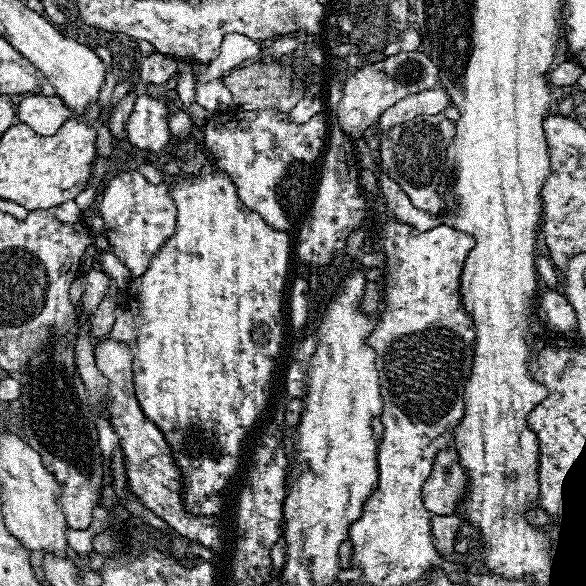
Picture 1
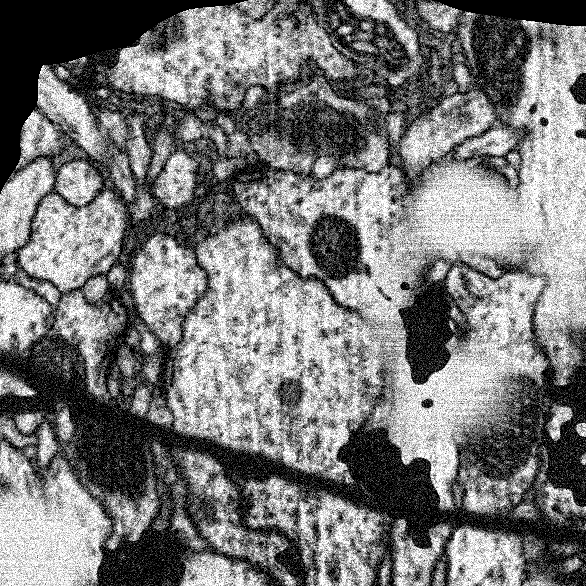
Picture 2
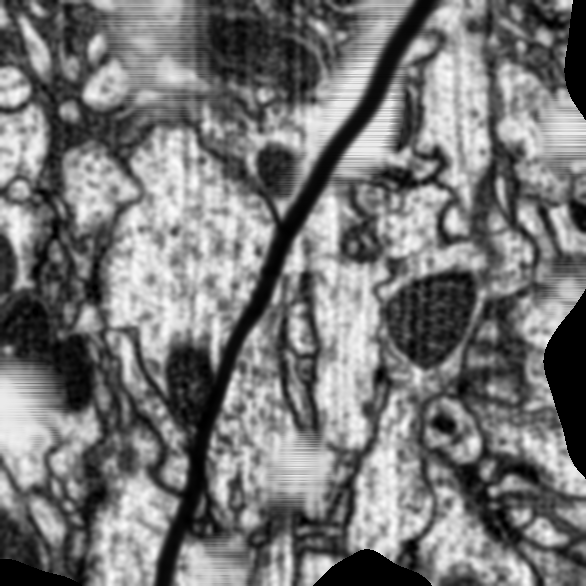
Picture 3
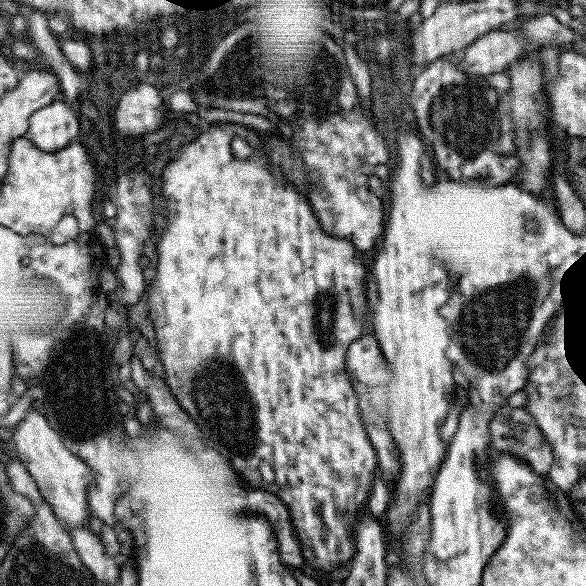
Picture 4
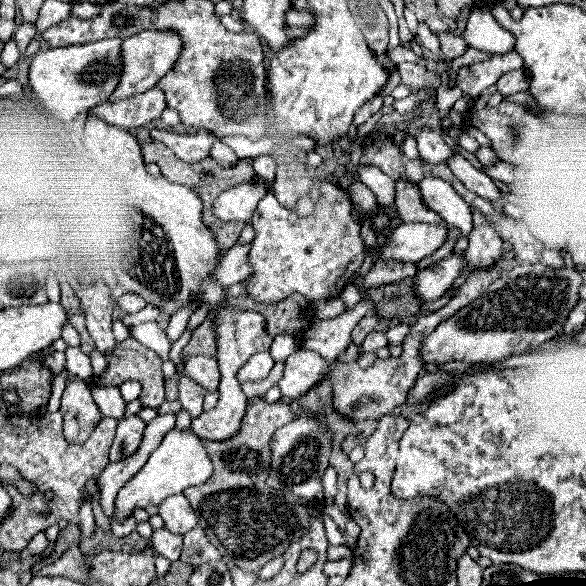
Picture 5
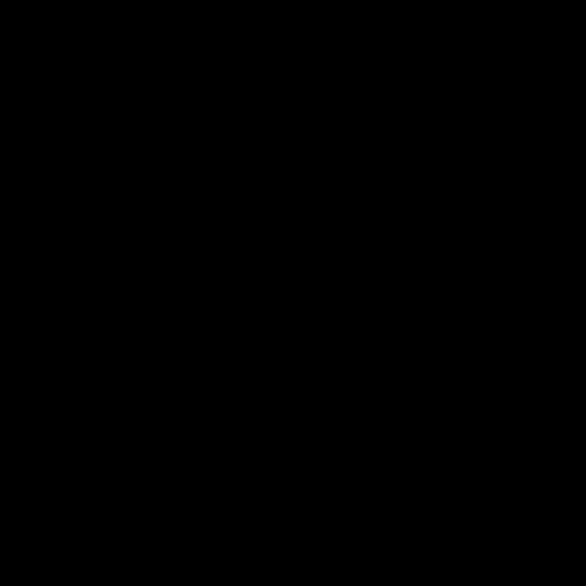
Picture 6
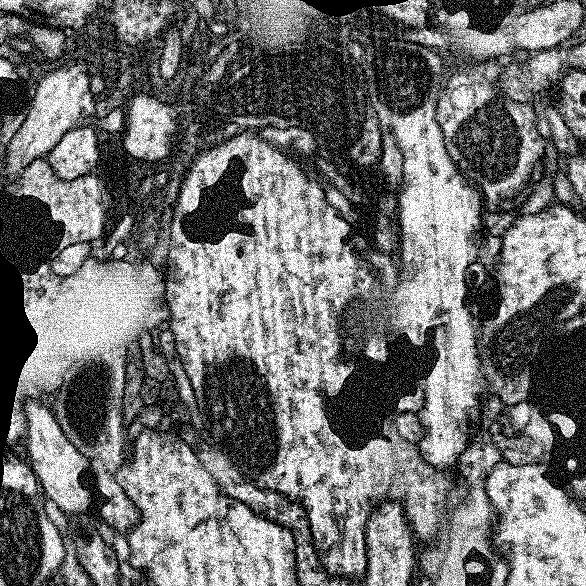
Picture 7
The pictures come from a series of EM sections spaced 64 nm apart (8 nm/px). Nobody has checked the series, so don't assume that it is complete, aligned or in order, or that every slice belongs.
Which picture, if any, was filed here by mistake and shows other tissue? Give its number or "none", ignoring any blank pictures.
5

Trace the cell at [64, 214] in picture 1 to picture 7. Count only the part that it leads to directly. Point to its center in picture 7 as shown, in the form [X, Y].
[71, 259]

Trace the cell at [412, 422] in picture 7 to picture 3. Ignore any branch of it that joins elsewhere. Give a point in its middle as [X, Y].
[306, 366]

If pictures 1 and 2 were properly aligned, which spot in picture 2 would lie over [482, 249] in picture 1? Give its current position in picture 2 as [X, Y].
[548, 295]

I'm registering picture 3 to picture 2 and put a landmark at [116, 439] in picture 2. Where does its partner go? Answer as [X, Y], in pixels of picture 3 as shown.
[63, 376]

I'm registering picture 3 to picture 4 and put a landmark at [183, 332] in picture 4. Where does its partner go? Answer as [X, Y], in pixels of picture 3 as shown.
[129, 308]

